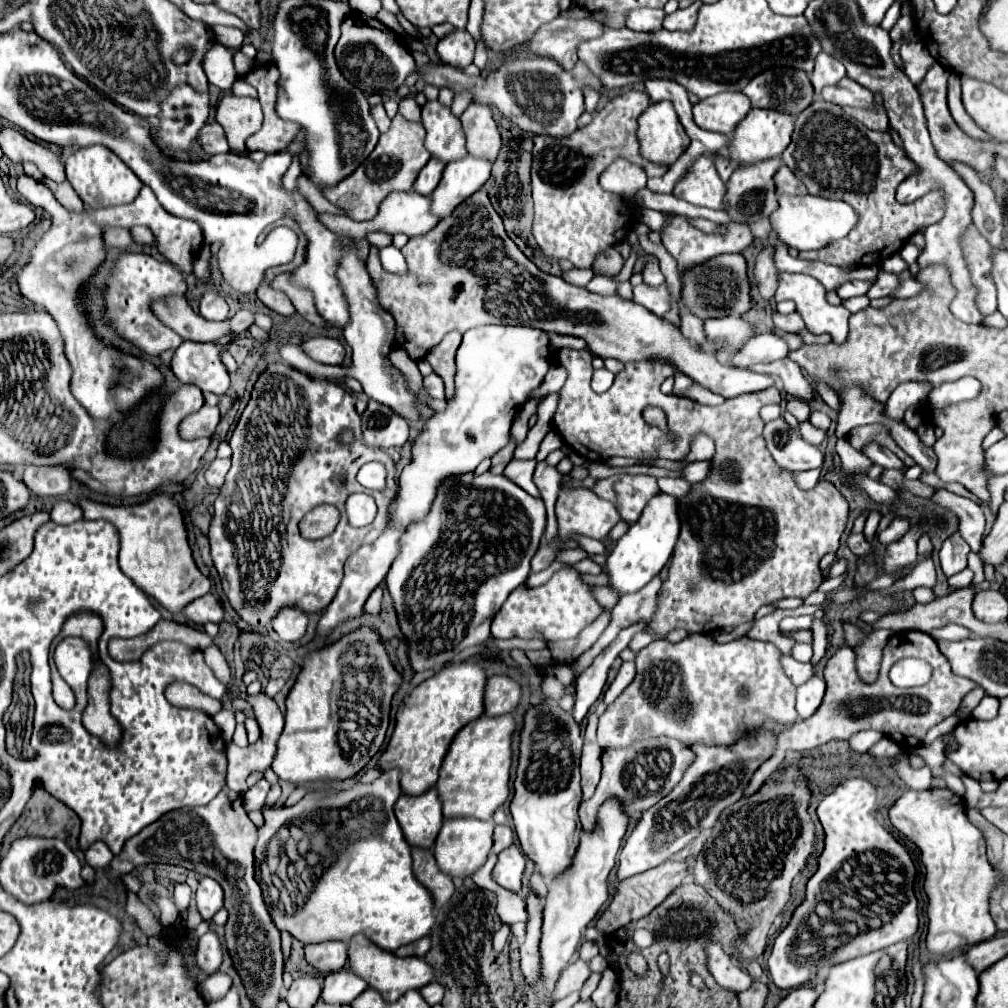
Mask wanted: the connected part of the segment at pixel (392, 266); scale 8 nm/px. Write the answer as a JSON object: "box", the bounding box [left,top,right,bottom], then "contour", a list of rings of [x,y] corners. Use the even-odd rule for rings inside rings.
{"box":[378,246,408,276],"contour":[[[384,246],[378,250],[378,256],[380,256],[380,262],[382,262],[382,268],[390,274],[398,274],[398,276],[404,276],[408,272],[408,266],[406,266],[406,260],[401,251],[396,246]]]}

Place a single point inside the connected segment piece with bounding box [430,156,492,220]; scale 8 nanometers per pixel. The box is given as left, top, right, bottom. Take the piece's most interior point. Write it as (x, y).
(460, 180)

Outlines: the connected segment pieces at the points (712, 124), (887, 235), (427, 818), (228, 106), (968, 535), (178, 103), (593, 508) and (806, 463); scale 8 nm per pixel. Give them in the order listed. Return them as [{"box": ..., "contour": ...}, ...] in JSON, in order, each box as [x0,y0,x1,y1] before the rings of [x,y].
[{"box":[692,92,750,136],"contour":[[[724,92],[696,102],[692,106],[692,112],[700,128],[728,136],[750,112],[750,108],[750,100],[742,92]]]},{"box":[782,98,944,266],"contour":[[[816,98],[800,116],[796,116],[792,142],[782,154],[782,160],[804,182],[810,194],[842,198],[858,214],[858,222],[848,236],[820,250],[800,252],[790,248],[790,254],[796,258],[820,260],[834,266],[880,264],[886,256],[896,254],[902,244],[916,234],[918,226],[930,226],[944,214],[942,192],[928,192],[928,196],[922,196],[916,202],[900,204],[896,200],[896,188],[906,176],[916,172],[916,166],[908,160],[906,152],[894,144],[890,132],[870,130],[848,116],[840,106],[822,98]]]},{"box":[394,788,442,848],"contour":[[[434,788],[420,796],[402,794],[394,804],[394,814],[410,846],[432,848],[442,828],[442,804]]]},{"box":[216,94,262,152],"contour":[[[232,94],[222,96],[216,108],[216,120],[226,132],[232,152],[246,152],[246,138],[260,130],[262,110],[256,98],[238,98]]]},{"box":[932,489,984,552],"contour":[[[939,489],[932,497],[934,504],[940,508],[946,508],[960,518],[959,532],[962,538],[971,547],[971,550],[978,552],[984,536],[984,514],[976,502],[953,494],[945,489]]]},{"box":[156,86,210,158],"contour":[[[190,86],[174,88],[172,94],[162,104],[162,112],[160,112],[162,124],[156,134],[156,140],[162,146],[164,154],[168,154],[172,158],[184,158],[186,152],[190,150],[190,142],[196,140],[198,130],[208,122],[208,114],[210,114],[208,94],[198,94]]]},{"box":[556,474,620,542],"contour":[[[570,474],[562,476],[560,482],[560,494],[556,500],[556,520],[558,520],[558,540],[568,542],[574,534],[584,534],[584,536],[592,536],[592,538],[606,538],[608,530],[612,526],[616,526],[616,522],[620,520],[620,514],[616,512],[616,508],[608,502],[602,500],[600,496],[596,496],[590,488],[570,488],[566,490],[564,484],[570,482]]]},{"box":[764,418,822,472],"contour":[[[784,418],[772,420],[764,428],[764,440],[776,464],[790,472],[802,472],[822,466],[822,452],[808,444],[796,430],[792,430]]]}]

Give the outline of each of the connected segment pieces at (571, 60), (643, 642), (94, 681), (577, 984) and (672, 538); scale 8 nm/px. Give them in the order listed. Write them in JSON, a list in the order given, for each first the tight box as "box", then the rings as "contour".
[{"box":[528,16,602,68],"contour":[[[558,16],[556,20],[544,24],[534,34],[528,52],[538,56],[552,56],[562,68],[572,68],[576,64],[578,44],[602,36],[602,24],[596,20],[570,20]]]},{"box":[630,630,654,652],"contour":[[[642,630],[642,634],[636,634],[634,638],[632,638],[632,644],[630,644],[630,648],[634,650],[634,652],[638,652],[640,648],[644,648],[644,646],[648,646],[650,642],[654,642],[654,634],[648,634],[646,630]]]},{"box":[82,665,120,746],"contour":[[[104,665],[94,667],[88,681],[88,704],[82,724],[90,734],[98,736],[108,746],[116,746],[116,740],[120,740],[120,726],[110,714],[110,681],[108,669]]]},{"box":[552,960,590,1000],"contour":[[[576,960],[576,962],[570,964],[566,970],[562,970],[560,978],[556,980],[558,984],[556,984],[554,990],[552,990],[552,996],[560,1000],[560,998],[564,998],[564,996],[568,996],[568,994],[572,994],[572,992],[578,992],[588,976],[590,976],[588,962]]]},{"box":[604,492,680,594],"contour":[[[658,492],[650,502],[646,504],[642,516],[630,526],[630,530],[616,542],[616,548],[612,548],[604,572],[610,576],[610,586],[618,594],[630,594],[638,592],[642,586],[646,586],[668,562],[672,556],[674,544],[678,540],[680,532],[680,518],[678,518],[678,498],[670,496],[666,492]]]}]

